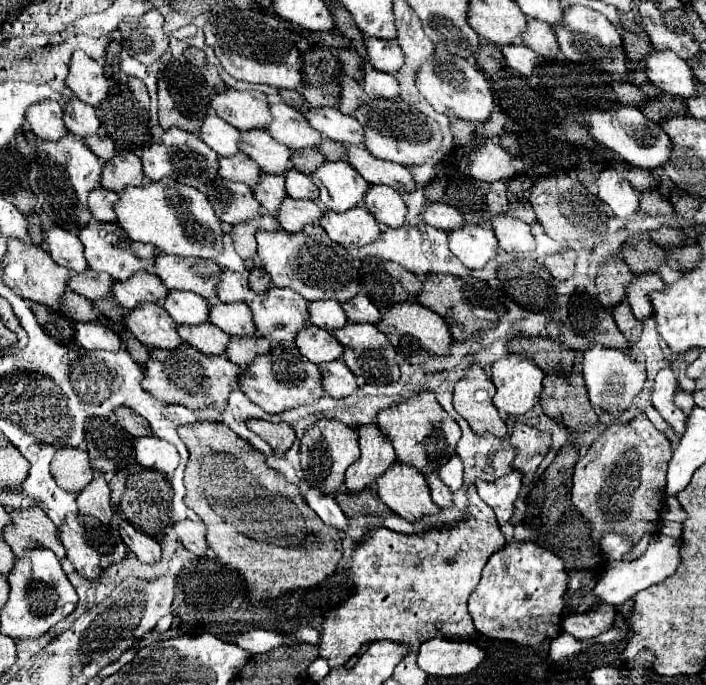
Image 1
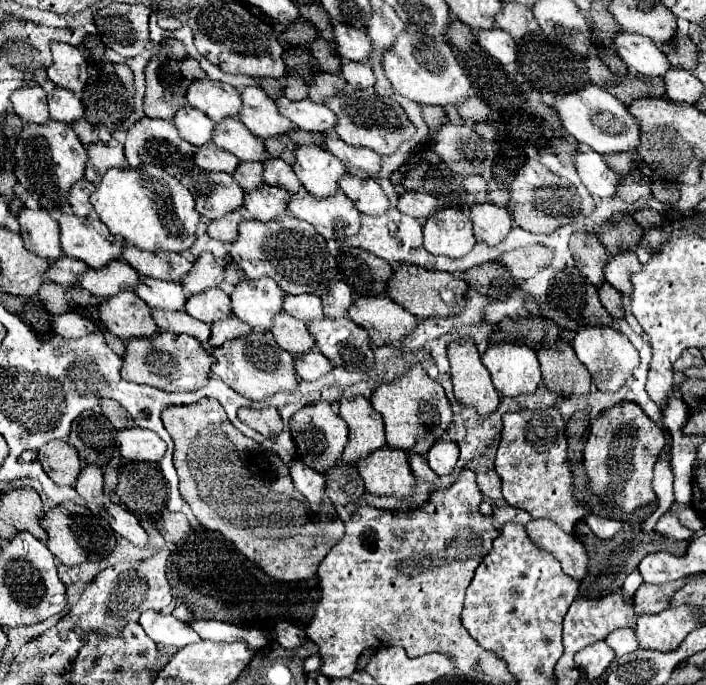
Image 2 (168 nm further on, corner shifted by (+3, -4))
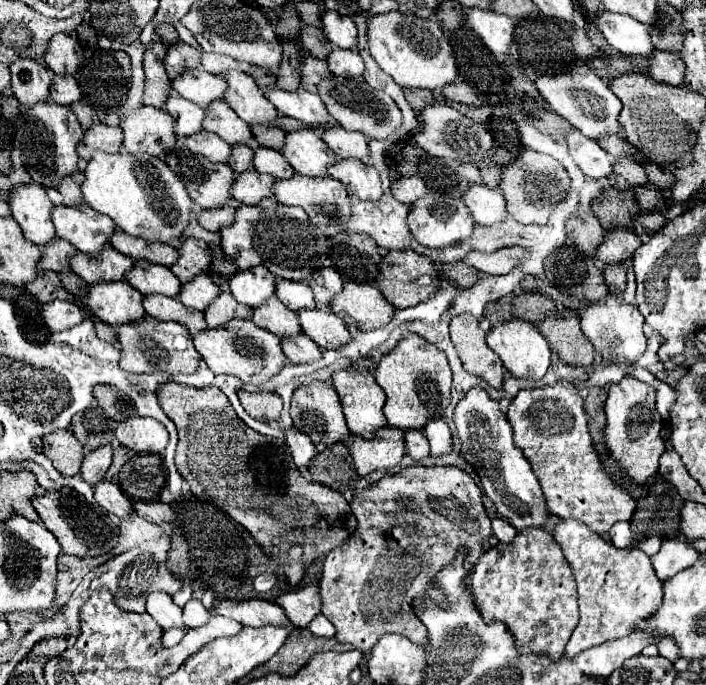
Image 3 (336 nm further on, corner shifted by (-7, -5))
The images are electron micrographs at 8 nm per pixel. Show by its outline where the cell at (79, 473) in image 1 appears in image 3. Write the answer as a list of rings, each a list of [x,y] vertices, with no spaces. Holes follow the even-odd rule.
[[[62,429],[42,437],[44,455],[52,461],[52,465],[66,477],[76,475],[80,471],[80,463],[84,459],[82,445],[72,435],[72,431]]]

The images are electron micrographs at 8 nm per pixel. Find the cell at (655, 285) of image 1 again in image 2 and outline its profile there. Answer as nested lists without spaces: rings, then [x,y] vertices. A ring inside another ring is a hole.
[[[622,252],[622,254],[616,254],[608,260],[604,274],[606,274],[608,284],[612,284],[622,296],[630,298],[632,296],[630,274],[634,274],[638,270],[642,270],[638,256],[634,252]]]

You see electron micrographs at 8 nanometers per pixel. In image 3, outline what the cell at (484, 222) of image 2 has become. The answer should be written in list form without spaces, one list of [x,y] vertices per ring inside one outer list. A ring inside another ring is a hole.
[[[472,183],[462,199],[480,225],[492,225],[508,215],[500,189],[488,189],[484,183]]]

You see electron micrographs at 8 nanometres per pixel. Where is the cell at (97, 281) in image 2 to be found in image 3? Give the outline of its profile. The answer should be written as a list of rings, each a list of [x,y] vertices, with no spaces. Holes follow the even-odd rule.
[[[106,247],[106,251],[98,251],[98,255],[82,255],[74,251],[70,257],[70,269],[80,275],[88,285],[96,281],[124,279],[124,273],[132,267],[132,259],[116,251],[114,247]]]

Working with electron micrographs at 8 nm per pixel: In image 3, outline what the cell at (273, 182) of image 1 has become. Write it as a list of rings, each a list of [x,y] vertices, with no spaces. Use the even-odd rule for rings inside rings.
[[[236,143],[236,145],[232,145],[232,155],[230,155],[230,159],[228,159],[228,165],[232,167],[232,171],[234,173],[242,173],[242,171],[248,171],[248,169],[252,169],[254,165],[252,165],[252,149],[248,147],[248,145],[240,145],[240,143]]]

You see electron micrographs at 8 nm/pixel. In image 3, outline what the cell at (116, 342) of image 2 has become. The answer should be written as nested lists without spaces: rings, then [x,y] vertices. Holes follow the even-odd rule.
[[[94,321],[94,329],[96,329],[96,335],[102,339],[102,341],[110,341],[110,343],[114,343],[116,341],[116,333],[114,333],[114,327],[110,327],[110,325],[106,325],[106,323],[102,323],[102,321]]]

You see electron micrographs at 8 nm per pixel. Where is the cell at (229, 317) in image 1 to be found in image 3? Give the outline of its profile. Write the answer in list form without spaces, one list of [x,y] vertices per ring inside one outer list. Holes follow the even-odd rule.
[[[198,275],[198,279],[192,279],[190,283],[182,285],[182,291],[178,297],[186,307],[204,311],[210,305],[210,301],[216,299],[218,295],[220,295],[220,289],[218,285],[214,285],[210,275]]]

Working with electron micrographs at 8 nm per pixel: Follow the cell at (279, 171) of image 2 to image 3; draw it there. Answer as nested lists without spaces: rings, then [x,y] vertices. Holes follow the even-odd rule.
[[[268,147],[254,149],[254,169],[278,179],[290,179],[294,175],[294,169],[286,163],[286,159],[278,151]]]

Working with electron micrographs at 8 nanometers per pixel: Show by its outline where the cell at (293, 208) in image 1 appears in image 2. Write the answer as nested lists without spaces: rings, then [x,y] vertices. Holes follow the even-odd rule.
[[[262,186],[244,196],[244,208],[254,220],[270,222],[288,212],[288,198],[286,190],[274,186]]]

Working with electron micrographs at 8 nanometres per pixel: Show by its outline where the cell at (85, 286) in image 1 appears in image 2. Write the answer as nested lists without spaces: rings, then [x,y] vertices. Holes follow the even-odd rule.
[[[62,256],[58,262],[52,262],[48,268],[48,274],[44,274],[44,278],[48,276],[50,282],[56,282],[64,288],[74,288],[80,284],[80,276],[86,272],[88,266],[84,266],[84,262],[78,262],[74,258]]]

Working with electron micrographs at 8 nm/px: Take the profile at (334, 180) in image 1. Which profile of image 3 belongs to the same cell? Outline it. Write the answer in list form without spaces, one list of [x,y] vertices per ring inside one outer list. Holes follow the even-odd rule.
[[[312,129],[286,133],[280,153],[286,157],[296,173],[308,177],[326,177],[328,165],[336,161],[334,151],[330,151],[328,145]]]

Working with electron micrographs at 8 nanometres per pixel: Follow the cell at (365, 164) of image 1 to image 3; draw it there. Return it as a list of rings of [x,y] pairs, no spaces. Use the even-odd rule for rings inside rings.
[[[328,127],[322,131],[324,143],[340,157],[340,159],[360,159],[368,163],[368,143],[366,137],[358,131],[346,131],[342,127]]]

